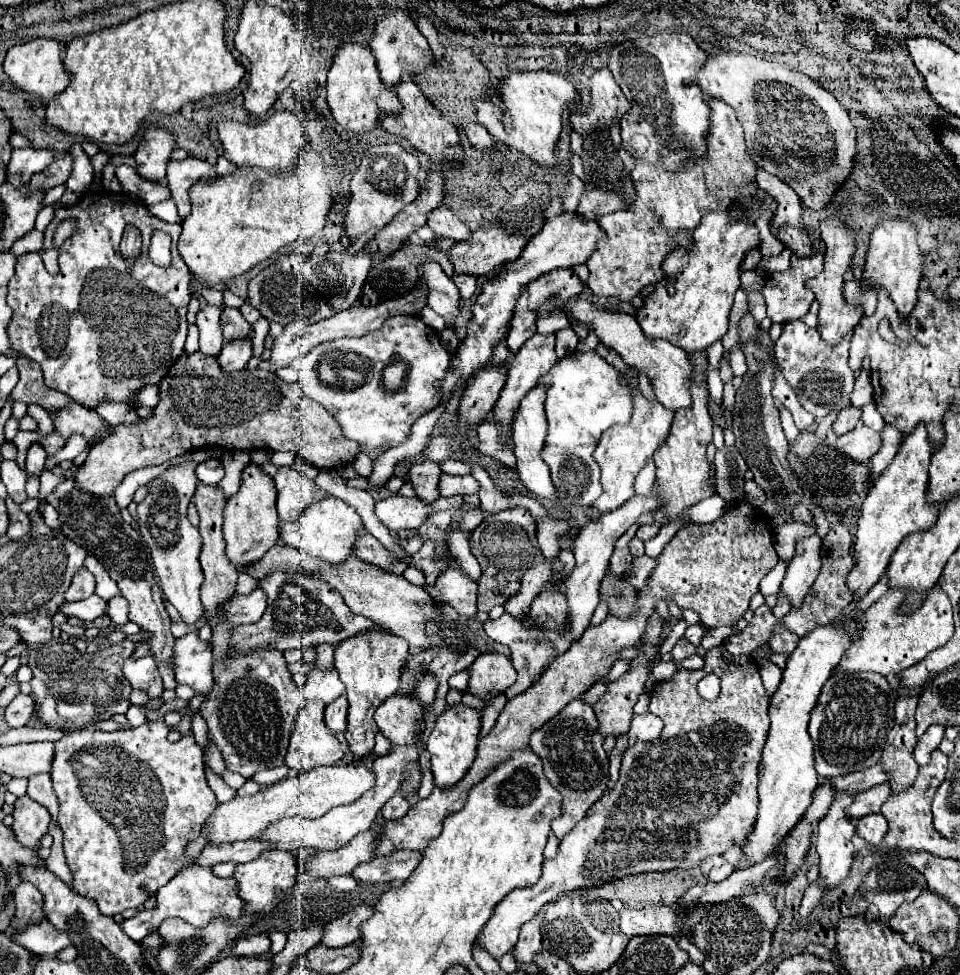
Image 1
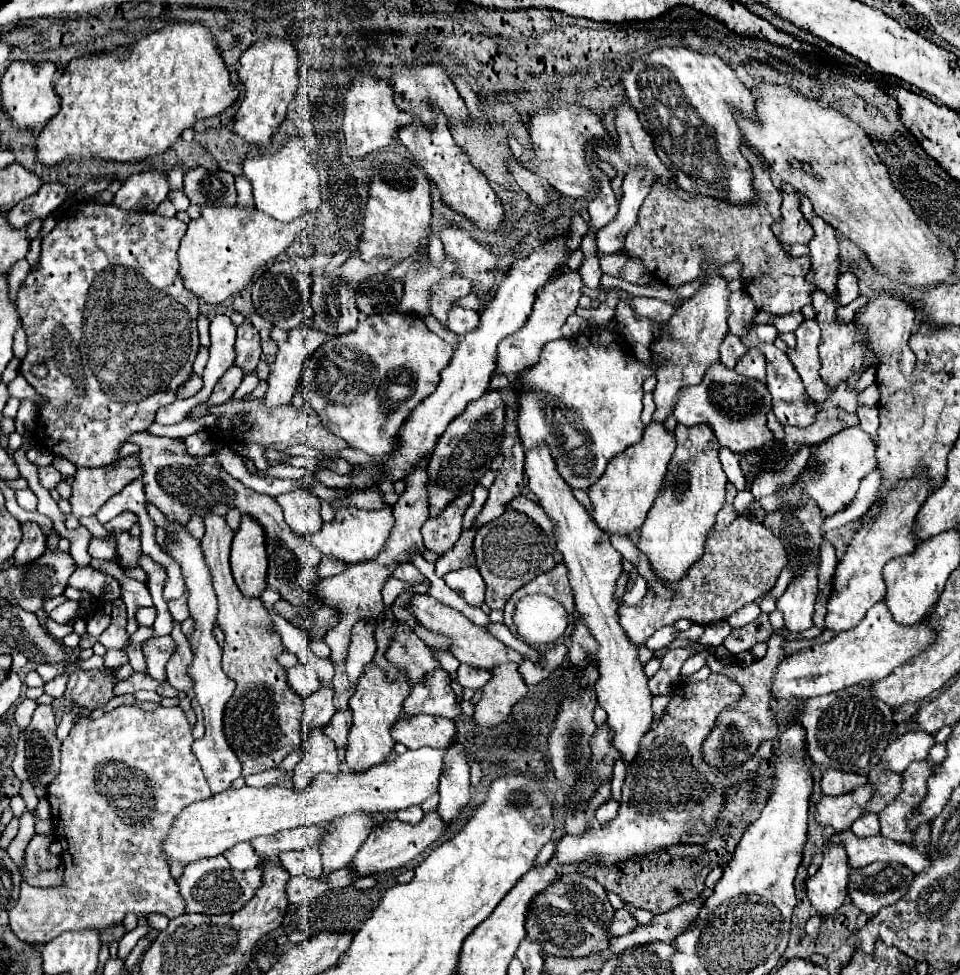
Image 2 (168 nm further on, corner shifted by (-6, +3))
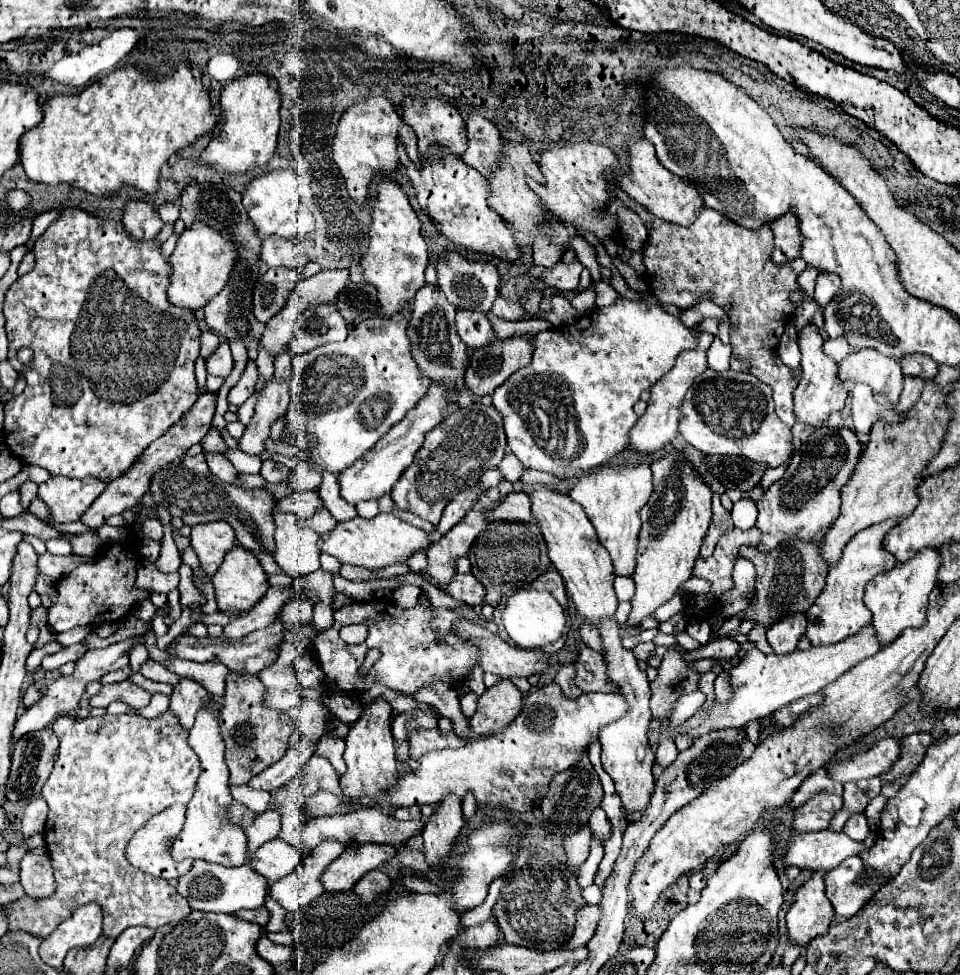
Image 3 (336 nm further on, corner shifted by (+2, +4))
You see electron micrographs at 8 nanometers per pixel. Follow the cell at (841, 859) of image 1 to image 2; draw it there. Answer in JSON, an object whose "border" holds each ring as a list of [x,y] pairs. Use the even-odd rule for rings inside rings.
{"border":[[[829,848],[829,852],[823,852],[823,862],[817,874],[807,880],[807,898],[819,916],[825,918],[835,914],[843,904],[849,872],[851,868],[845,864],[845,852],[841,852],[841,848]]]}

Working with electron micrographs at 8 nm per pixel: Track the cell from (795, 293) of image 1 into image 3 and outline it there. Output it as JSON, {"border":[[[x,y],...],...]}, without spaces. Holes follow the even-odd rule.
{"border":[[[703,207],[697,221],[689,227],[653,217],[653,225],[649,227],[649,235],[643,245],[643,263],[647,267],[649,287],[661,303],[673,303],[679,309],[687,309],[697,303],[701,293],[713,293],[713,303],[725,309],[733,325],[733,353],[737,357],[751,359],[753,375],[773,387],[777,417],[787,427],[793,427],[793,391],[797,383],[793,381],[791,369],[783,363],[775,363],[771,353],[797,309],[789,295],[799,287],[797,277],[807,263],[803,259],[795,259],[785,265],[775,265],[771,261],[771,251],[773,233],[769,231],[769,225],[745,229],[731,223],[725,215]]]}

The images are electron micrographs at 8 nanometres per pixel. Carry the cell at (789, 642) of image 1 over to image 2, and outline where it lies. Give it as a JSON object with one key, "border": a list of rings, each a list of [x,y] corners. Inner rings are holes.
{"border":[[[771,636],[771,640],[767,642],[769,650],[767,650],[765,658],[753,662],[747,668],[741,668],[739,664],[727,664],[725,666],[715,656],[709,656],[707,664],[711,666],[711,672],[717,672],[717,674],[723,674],[723,676],[735,680],[743,688],[743,698],[739,702],[731,704],[729,708],[725,708],[717,716],[713,730],[709,732],[709,736],[705,738],[705,742],[701,746],[703,762],[707,762],[715,768],[729,768],[729,766],[735,766],[735,764],[743,764],[745,760],[755,756],[755,752],[759,750],[759,746],[765,740],[775,740],[779,736],[779,730],[777,730],[779,724],[777,724],[775,714],[771,710],[769,680],[773,676],[773,668],[777,668],[777,664],[785,658],[785,652],[781,648],[783,642],[785,640],[779,638],[779,636]]]}

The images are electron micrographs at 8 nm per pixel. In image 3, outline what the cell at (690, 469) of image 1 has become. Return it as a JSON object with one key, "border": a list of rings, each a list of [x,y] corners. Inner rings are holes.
{"border":[[[673,451],[651,463],[653,495],[641,509],[637,565],[633,573],[635,595],[631,599],[631,615],[627,625],[637,627],[645,617],[669,601],[675,589],[691,577],[693,563],[699,557],[703,537],[711,523],[711,487],[695,471],[693,463],[681,453]]]}

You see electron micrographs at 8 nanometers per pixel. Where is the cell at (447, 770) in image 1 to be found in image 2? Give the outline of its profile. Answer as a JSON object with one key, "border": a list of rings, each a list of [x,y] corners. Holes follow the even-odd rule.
{"border":[[[453,744],[447,748],[445,768],[439,784],[439,808],[437,814],[445,824],[451,824],[469,804],[469,764],[465,760],[465,748],[461,744]]]}

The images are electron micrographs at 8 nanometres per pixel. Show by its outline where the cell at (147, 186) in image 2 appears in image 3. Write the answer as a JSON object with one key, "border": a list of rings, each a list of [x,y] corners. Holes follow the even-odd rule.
{"border":[[[127,199],[123,209],[123,225],[135,239],[153,239],[161,231],[163,221],[155,211],[153,201]]]}

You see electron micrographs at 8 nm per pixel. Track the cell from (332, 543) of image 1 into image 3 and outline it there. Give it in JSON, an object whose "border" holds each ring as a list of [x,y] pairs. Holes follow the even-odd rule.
{"border":[[[379,513],[373,519],[363,519],[357,515],[351,519],[351,527],[345,527],[345,523],[337,523],[333,531],[327,531],[319,537],[319,547],[323,553],[337,557],[341,563],[367,567],[371,571],[393,563],[403,563],[415,551],[429,549],[431,545],[433,543],[427,539],[427,533],[423,529],[417,529],[411,523],[397,519],[393,513]]]}

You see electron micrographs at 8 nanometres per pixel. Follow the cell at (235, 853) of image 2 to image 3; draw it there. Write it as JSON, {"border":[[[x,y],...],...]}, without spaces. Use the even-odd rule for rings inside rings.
{"border":[[[213,697],[211,701],[213,705],[205,703],[197,711],[195,725],[189,729],[187,743],[201,761],[201,775],[197,779],[195,793],[191,801],[187,803],[187,819],[185,819],[183,831],[179,833],[179,837],[175,839],[171,847],[171,855],[175,861],[183,861],[189,857],[189,859],[213,861],[225,867],[239,867],[247,863],[247,839],[245,839],[243,829],[233,827],[231,823],[225,823],[225,807],[229,805],[231,795],[229,795],[229,781],[227,781],[229,769],[223,759],[225,745],[223,745],[223,737],[219,729],[219,715],[221,715],[223,705]]]}

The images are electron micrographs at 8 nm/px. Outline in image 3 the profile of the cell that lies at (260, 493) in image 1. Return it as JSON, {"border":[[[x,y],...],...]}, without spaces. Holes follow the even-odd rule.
{"border":[[[235,543],[235,547],[225,555],[221,567],[217,569],[217,573],[213,575],[213,585],[215,585],[215,599],[217,599],[217,607],[221,611],[229,611],[229,613],[243,613],[249,611],[267,591],[269,583],[267,583],[267,575],[259,563],[259,559],[247,551],[245,547],[241,547],[239,543]]]}

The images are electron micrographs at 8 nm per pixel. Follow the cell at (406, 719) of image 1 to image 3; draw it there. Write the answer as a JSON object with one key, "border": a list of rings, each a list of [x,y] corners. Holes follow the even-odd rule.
{"border":[[[439,727],[409,731],[409,751],[413,759],[419,759],[435,749],[457,749],[463,745],[465,743],[461,737],[457,737],[453,731],[441,731]]]}

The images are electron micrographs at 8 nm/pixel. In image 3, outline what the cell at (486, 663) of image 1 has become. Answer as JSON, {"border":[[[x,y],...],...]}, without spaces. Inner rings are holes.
{"border":[[[501,679],[489,687],[481,697],[475,715],[469,725],[477,735],[489,735],[507,727],[521,709],[521,691],[511,683],[511,679]]]}

